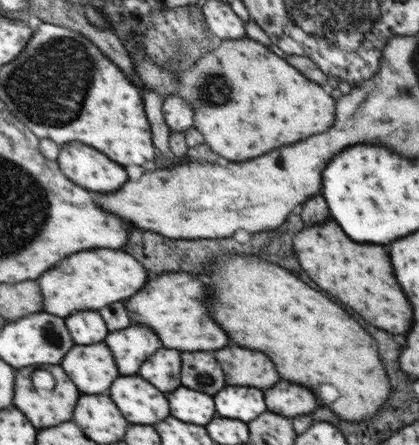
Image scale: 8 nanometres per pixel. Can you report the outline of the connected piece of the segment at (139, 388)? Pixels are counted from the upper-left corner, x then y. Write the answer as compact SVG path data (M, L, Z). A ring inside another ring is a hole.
M138 375L118 377L110 387L110 397L128 423L154 425L170 415L166 397Z

